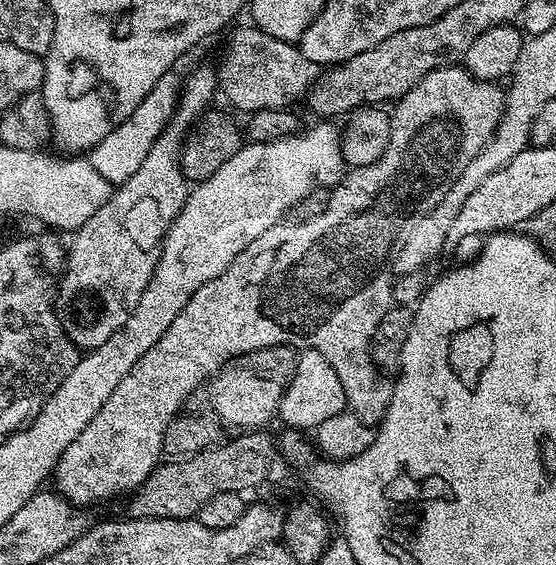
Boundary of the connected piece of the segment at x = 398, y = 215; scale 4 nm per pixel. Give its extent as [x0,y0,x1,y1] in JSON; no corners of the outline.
[55,66,505,504]

